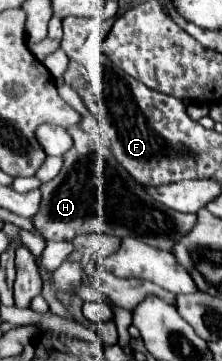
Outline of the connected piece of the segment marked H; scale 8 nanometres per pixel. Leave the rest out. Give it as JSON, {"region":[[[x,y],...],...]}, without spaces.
{"region":[[[80,125],[68,129],[74,145],[64,153],[62,171],[42,185],[42,205],[30,219],[36,233],[46,241],[72,241],[80,233],[110,233],[116,237],[138,237],[158,249],[174,249],[174,245],[194,229],[198,215],[180,213],[154,201],[142,193],[142,185],[136,183],[122,165],[114,159],[110,149],[102,145],[90,145],[84,141]]]}

